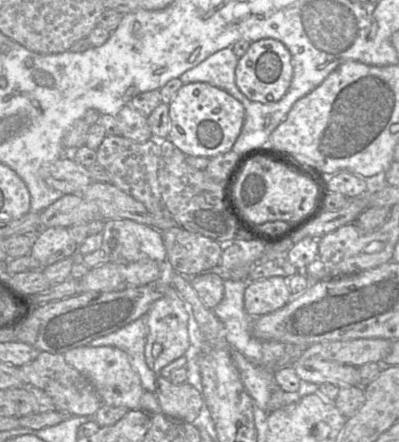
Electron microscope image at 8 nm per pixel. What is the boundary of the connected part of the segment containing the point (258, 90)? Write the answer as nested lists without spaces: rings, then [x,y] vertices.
[[[272,38],[251,43],[246,53],[238,59],[235,69],[235,84],[238,89],[249,100],[263,104],[281,100],[291,85],[292,77],[290,51],[282,42]]]

